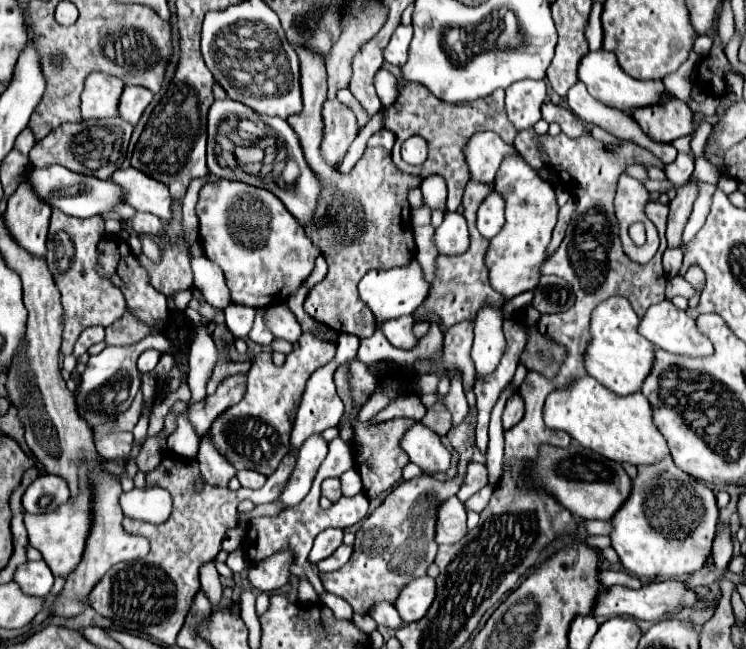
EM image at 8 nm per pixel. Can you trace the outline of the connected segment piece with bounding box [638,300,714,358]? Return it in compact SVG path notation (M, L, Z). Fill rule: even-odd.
M664 300L660 304L654 304L648 308L646 316L640 320L638 332L650 340L656 348L662 348L670 354L680 354L680 356L708 356L714 352L710 338L706 338L698 328L696 320L690 318L684 310L678 310L670 300Z

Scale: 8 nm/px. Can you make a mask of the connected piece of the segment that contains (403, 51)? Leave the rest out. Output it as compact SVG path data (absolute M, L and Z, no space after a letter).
M400 24L390 38L390 44L384 48L384 60L394 66L404 66L408 60L410 40L412 40L412 26Z

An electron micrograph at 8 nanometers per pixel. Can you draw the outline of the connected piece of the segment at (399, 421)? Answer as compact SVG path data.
M352 412L352 426L354 426L354 446L356 446L356 468L362 476L362 484L364 484L364 494L368 498L376 498L378 494L390 490L392 486L402 482L402 468L410 462L410 458L406 456L406 452L402 450L402 446L398 446L398 442L402 440L402 434L406 434L406 430L414 424L414 420L404 420L404 418L396 418L390 422L382 422L372 426L370 422L358 424L356 426L356 416L358 412Z

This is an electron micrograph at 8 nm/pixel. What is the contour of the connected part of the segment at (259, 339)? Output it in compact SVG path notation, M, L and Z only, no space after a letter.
M258 310L256 318L254 318L254 326L252 326L248 338L250 338L252 342L260 344L260 346L270 346L270 344L272 344L274 336L272 336L272 334L268 332L268 328L264 326L264 310Z

